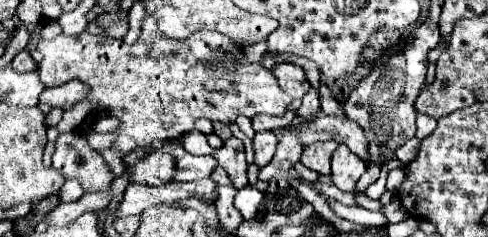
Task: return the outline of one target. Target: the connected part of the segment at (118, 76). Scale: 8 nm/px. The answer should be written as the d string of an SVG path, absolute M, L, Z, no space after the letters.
M85 31L77 37L61 33L55 39L39 41L37 49L43 53L39 77L45 87L71 79L85 81L91 87L87 99L95 101L97 109L105 109L121 119L115 143L101 153L115 177L125 173L123 157L127 153L137 147L175 141L189 133L199 117L231 125L239 115L281 115L291 103L291 97L277 89L273 73L259 63L247 63L241 49L217 31L209 31L209 43L207 35L197 33L197 37L185 41L157 37L151 45L125 45L123 41Z

